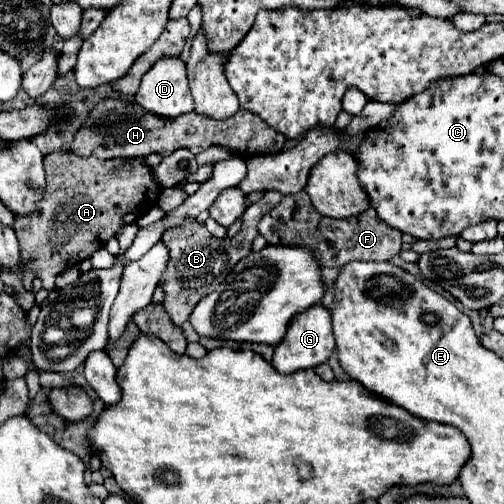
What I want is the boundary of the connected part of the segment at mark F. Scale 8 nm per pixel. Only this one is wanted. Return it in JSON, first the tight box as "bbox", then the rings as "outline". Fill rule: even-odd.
{"bbox":[258,190,402,268],"outline":[[[304,190],[298,194],[284,196],[278,206],[274,206],[258,224],[258,232],[272,246],[292,246],[300,244],[300,248],[312,248],[316,252],[316,260],[320,266],[342,268],[352,260],[376,260],[388,262],[402,248],[402,234],[390,226],[386,226],[374,208],[368,208],[360,216],[352,216],[346,220],[334,220],[318,214],[310,204],[310,198]]]}

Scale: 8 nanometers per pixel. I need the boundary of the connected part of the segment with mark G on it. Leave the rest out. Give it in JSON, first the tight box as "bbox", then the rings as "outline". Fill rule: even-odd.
{"bbox":[272,304,334,374],"outline":[[[320,304],[308,308],[306,312],[302,312],[288,328],[286,338],[282,340],[282,344],[276,346],[274,350],[274,358],[272,358],[272,366],[280,372],[280,374],[292,374],[296,370],[304,370],[304,368],[316,368],[318,364],[324,364],[328,360],[328,356],[334,352],[334,334],[332,334],[332,316],[328,314],[328,310]]]}

